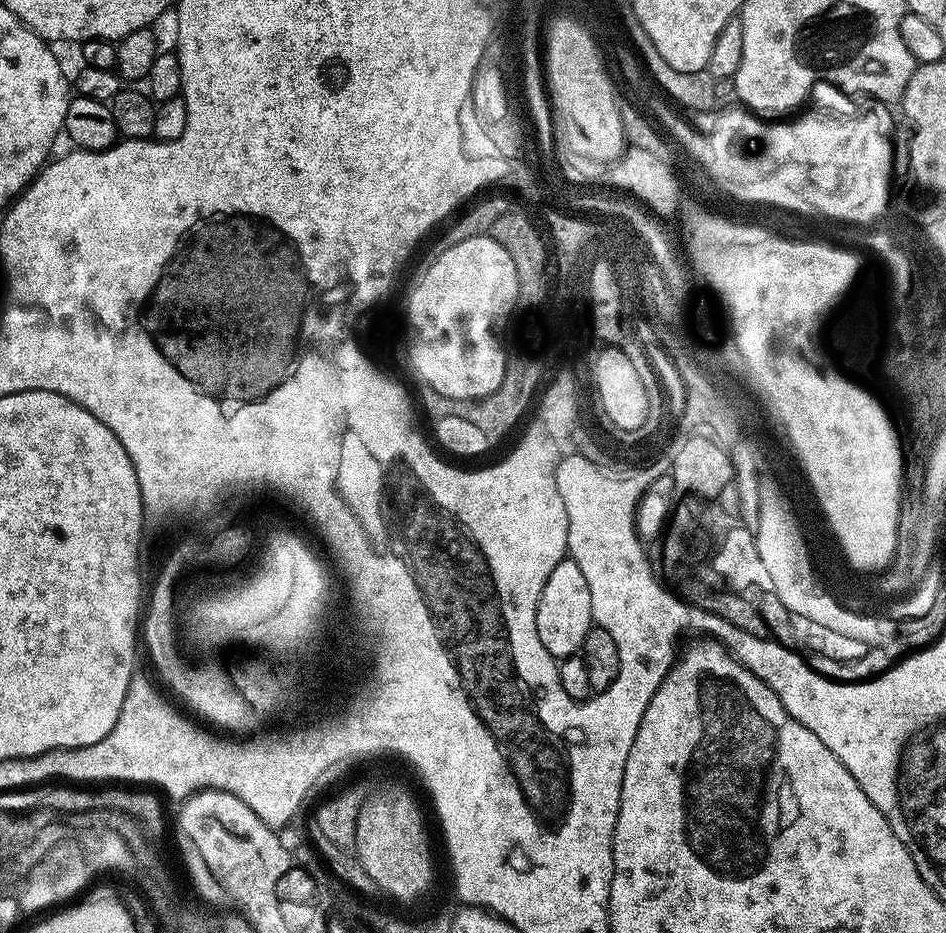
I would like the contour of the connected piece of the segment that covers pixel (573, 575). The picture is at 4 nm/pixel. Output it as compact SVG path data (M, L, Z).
M571 558L558 562L545 582L541 598L536 607L536 625L538 638L542 638L542 646L557 658L575 656L583 649L587 634L594 627L590 587L586 584L585 575Z

